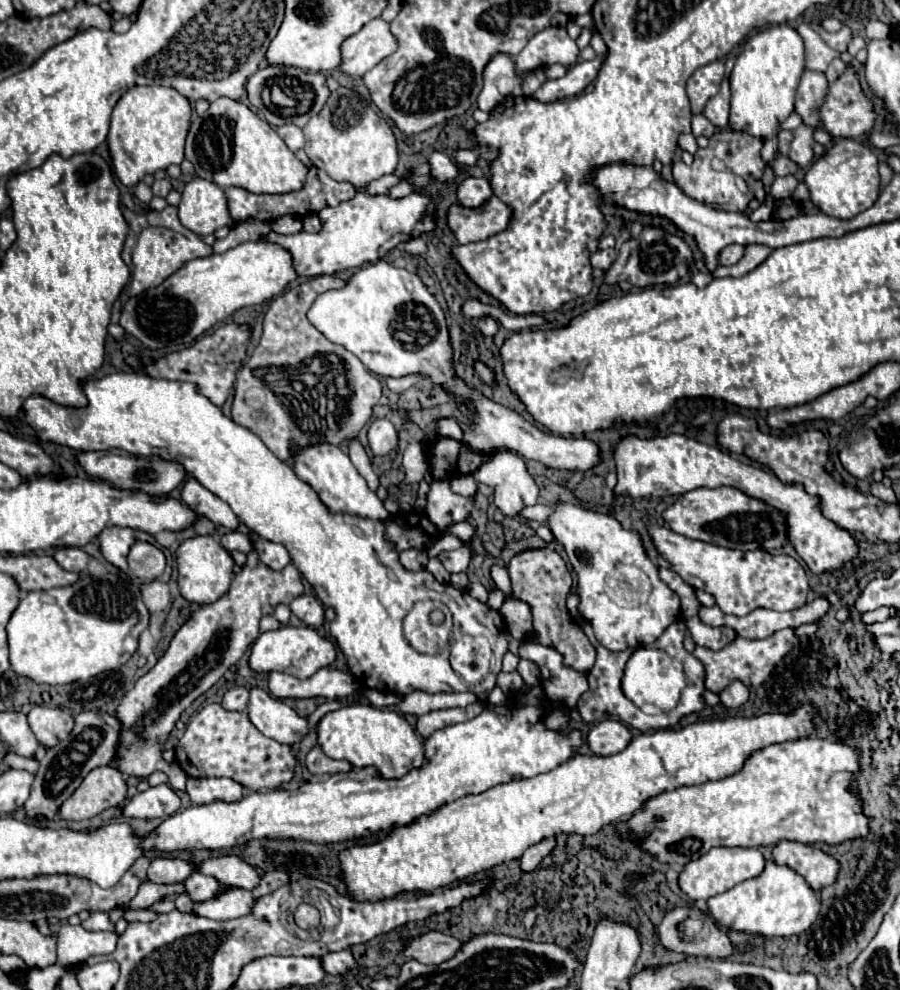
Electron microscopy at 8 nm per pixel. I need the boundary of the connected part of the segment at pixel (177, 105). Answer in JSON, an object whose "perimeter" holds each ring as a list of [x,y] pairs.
{"perimeter":[[[131,87],[115,105],[111,129],[107,137],[111,161],[117,179],[133,187],[145,175],[167,169],[185,159],[185,137],[191,123],[191,105],[175,89],[169,87]]]}

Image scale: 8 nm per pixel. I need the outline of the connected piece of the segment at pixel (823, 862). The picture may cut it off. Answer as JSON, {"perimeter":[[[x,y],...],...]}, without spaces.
{"perimeter":[[[779,841],[773,847],[773,861],[779,865],[789,865],[799,875],[807,879],[807,883],[819,891],[821,887],[831,885],[837,879],[839,863],[831,859],[827,853],[823,853],[817,847],[807,847],[797,841]]]}

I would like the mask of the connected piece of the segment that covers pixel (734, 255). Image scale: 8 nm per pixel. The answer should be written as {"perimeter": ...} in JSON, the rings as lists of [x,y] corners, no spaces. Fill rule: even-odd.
{"perimeter":[[[727,245],[721,253],[719,253],[719,265],[727,267],[727,265],[735,265],[745,253],[743,245]]]}

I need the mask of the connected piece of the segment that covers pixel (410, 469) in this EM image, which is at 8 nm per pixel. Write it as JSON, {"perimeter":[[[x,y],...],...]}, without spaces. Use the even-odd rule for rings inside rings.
{"perimeter":[[[409,443],[403,453],[405,467],[405,483],[419,483],[425,475],[427,459],[423,459],[423,443]]]}

